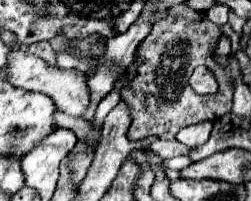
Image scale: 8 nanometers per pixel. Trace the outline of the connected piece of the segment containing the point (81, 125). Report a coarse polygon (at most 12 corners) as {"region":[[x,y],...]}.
{"region":[[54,111],[54,123],[98,145],[100,133],[82,118]]}

